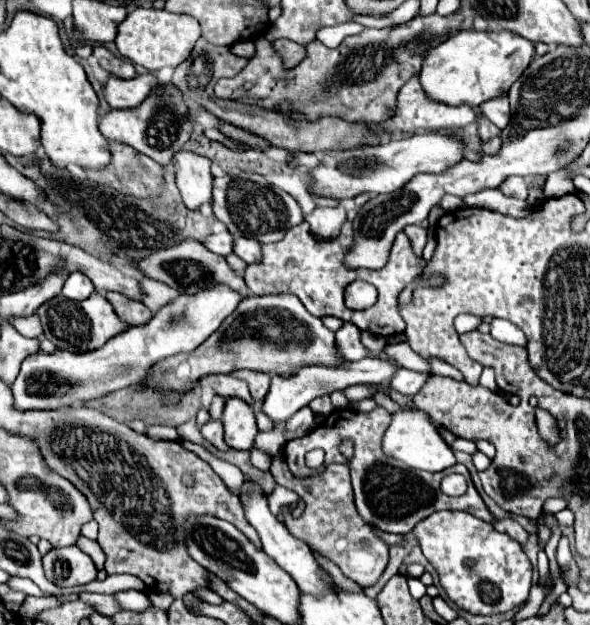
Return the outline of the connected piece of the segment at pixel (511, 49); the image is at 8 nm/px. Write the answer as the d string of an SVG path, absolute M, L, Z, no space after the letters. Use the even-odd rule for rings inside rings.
M476 29L458 31L446 43L440 43L438 47L434 47L434 51L426 55L420 71L420 83L422 89L426 91L426 97L434 99L436 103L446 103L452 107L458 107L458 103L470 103L470 107L478 107L480 103L494 99L500 91L508 89L530 65L532 57L534 57L534 43L516 33L510 31L496 33L496 31L476 31Z

